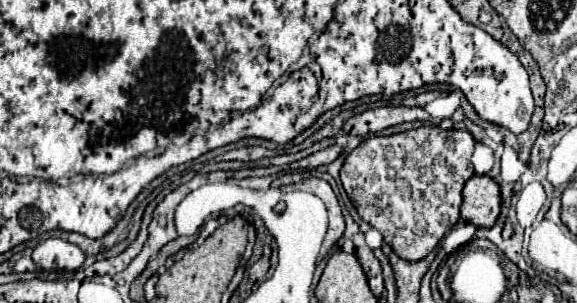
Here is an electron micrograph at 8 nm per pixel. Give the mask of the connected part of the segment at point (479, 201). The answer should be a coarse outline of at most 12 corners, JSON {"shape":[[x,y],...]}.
{"shape":[[486,174],[462,190],[460,214],[478,228],[494,226],[500,186]]}

